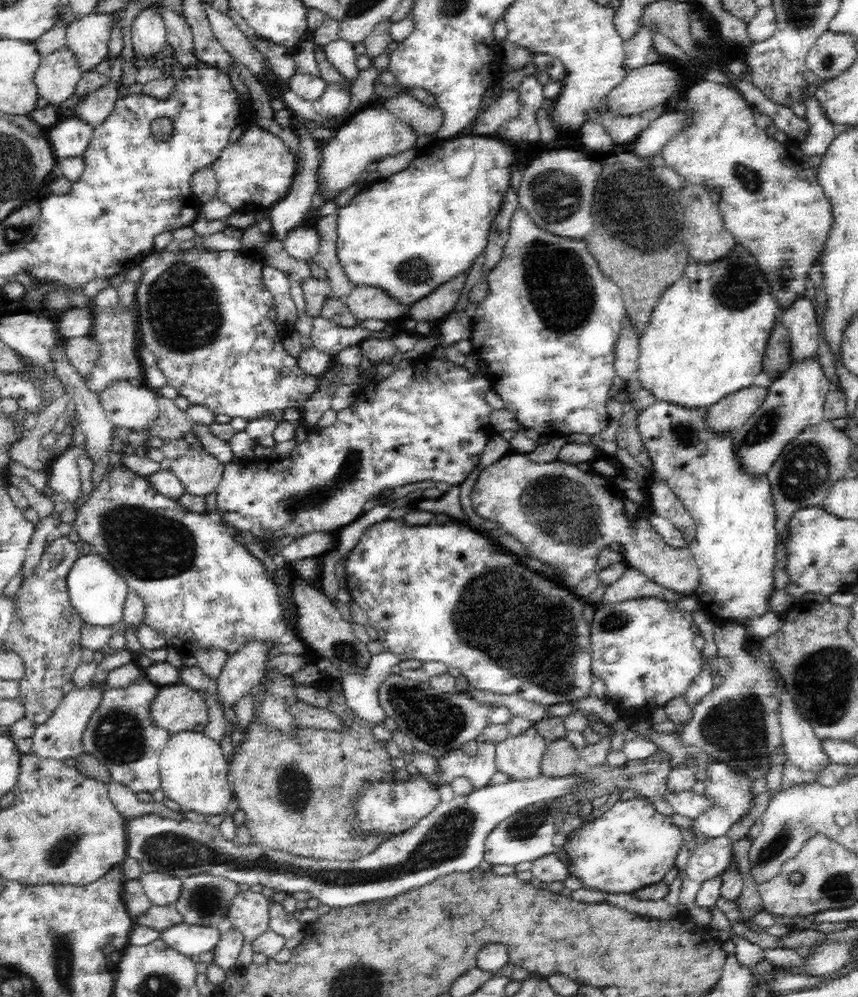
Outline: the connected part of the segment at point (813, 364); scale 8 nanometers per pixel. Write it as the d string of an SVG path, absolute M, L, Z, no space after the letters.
M818 355L792 363L768 388L762 406L744 422L740 428L731 432L734 451L739 457L739 465L750 478L761 478L781 456L783 448L804 428L825 420L824 400L830 390L830 381L824 375Z

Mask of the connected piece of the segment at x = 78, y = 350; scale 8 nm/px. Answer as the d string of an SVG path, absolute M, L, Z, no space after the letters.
M81 336L65 340L65 347L66 357L86 381L86 374L90 373L92 365L99 361L101 345L90 336Z

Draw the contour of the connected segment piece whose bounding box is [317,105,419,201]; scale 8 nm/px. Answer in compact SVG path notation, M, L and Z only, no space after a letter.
M365 105L342 123L334 137L321 143L319 148L321 154L318 156L317 185L319 188L317 191L322 193L324 201L343 199L354 190L358 177L366 171L368 164L412 148L418 136L419 134L409 124L404 124L386 110L386 107Z

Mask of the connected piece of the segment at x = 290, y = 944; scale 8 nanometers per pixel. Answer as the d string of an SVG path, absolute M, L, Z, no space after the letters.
M269 903L270 930L285 939L285 947L294 949L305 936L305 925L300 923L293 914L284 910L283 903Z

